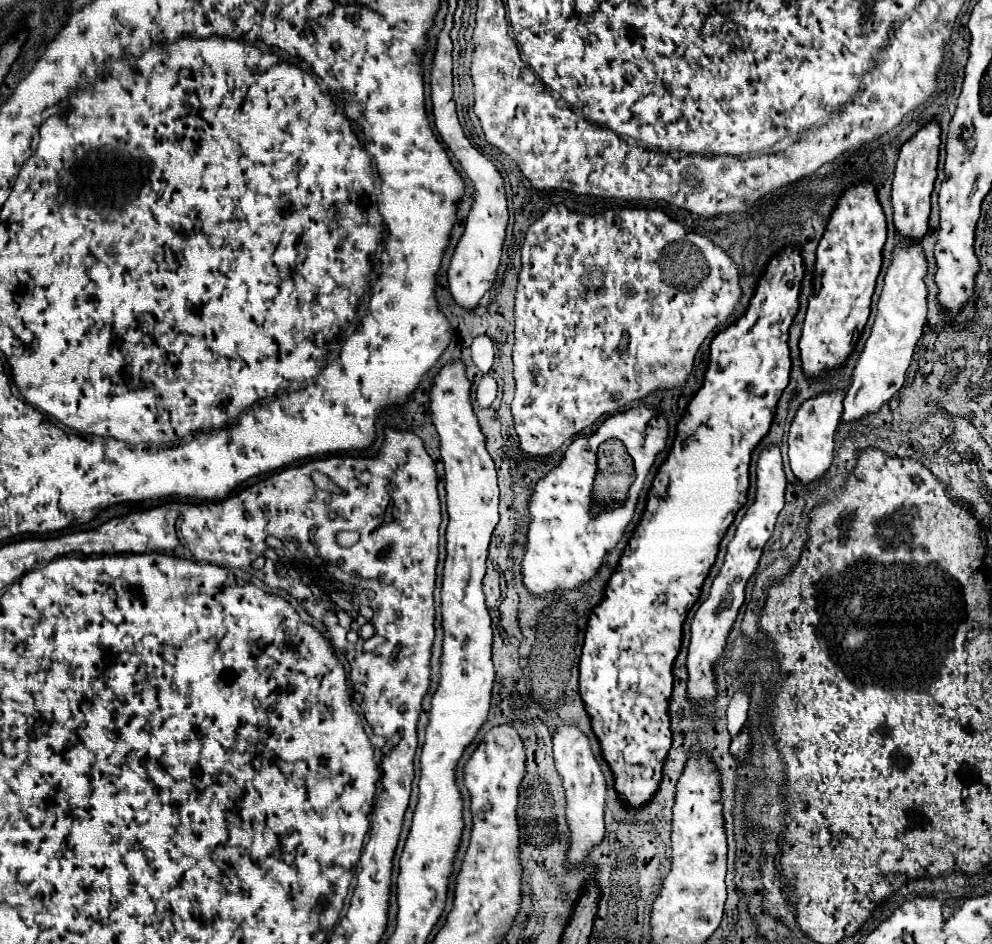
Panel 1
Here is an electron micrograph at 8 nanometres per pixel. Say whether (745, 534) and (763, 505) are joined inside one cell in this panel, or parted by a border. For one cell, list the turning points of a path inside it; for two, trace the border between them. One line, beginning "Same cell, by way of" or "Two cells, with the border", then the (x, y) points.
Same cell, by way of (760, 522)

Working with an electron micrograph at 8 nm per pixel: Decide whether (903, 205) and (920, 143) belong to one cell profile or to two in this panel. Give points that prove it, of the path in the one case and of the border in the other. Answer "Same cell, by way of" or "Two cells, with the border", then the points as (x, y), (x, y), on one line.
Same cell, by way of (899, 205), (901, 194), (908, 161)

